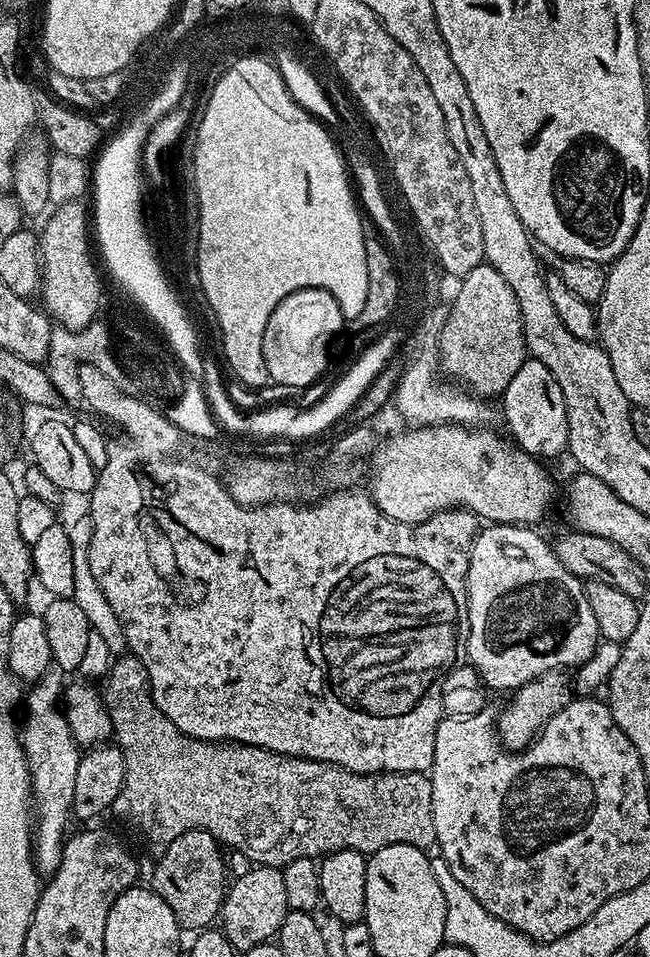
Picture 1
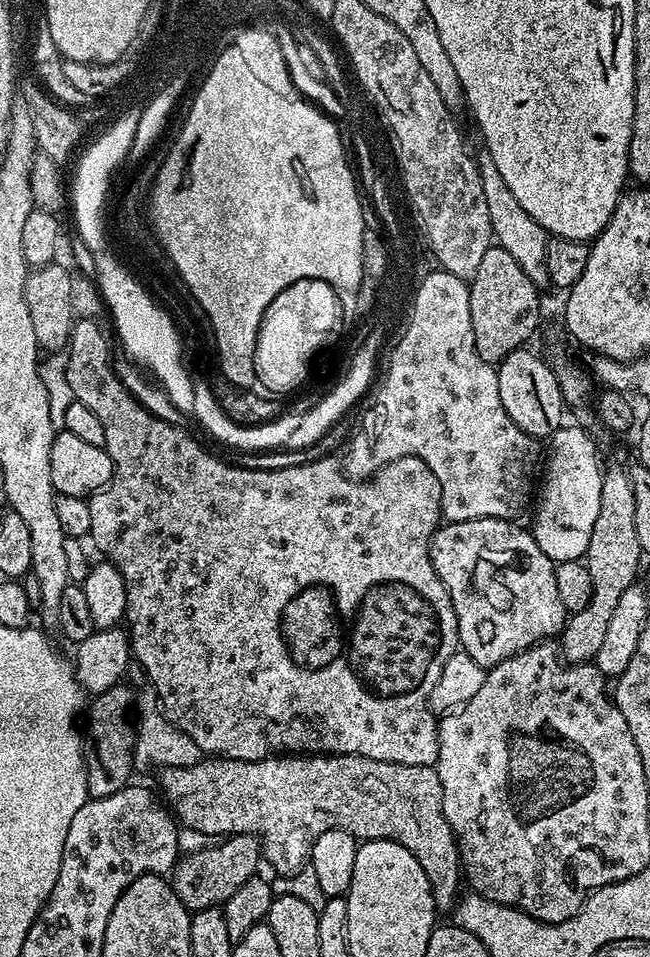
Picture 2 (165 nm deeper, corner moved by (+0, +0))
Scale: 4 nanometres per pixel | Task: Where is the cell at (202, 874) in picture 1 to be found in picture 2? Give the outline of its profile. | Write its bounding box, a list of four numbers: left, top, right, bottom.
[170,836,262,913]

